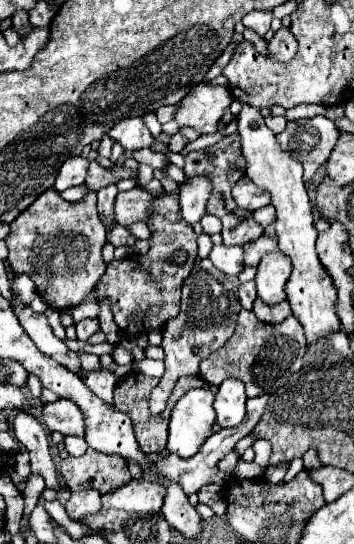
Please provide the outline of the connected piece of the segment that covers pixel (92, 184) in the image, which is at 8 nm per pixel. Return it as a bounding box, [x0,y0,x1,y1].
[84,161,132,191]

